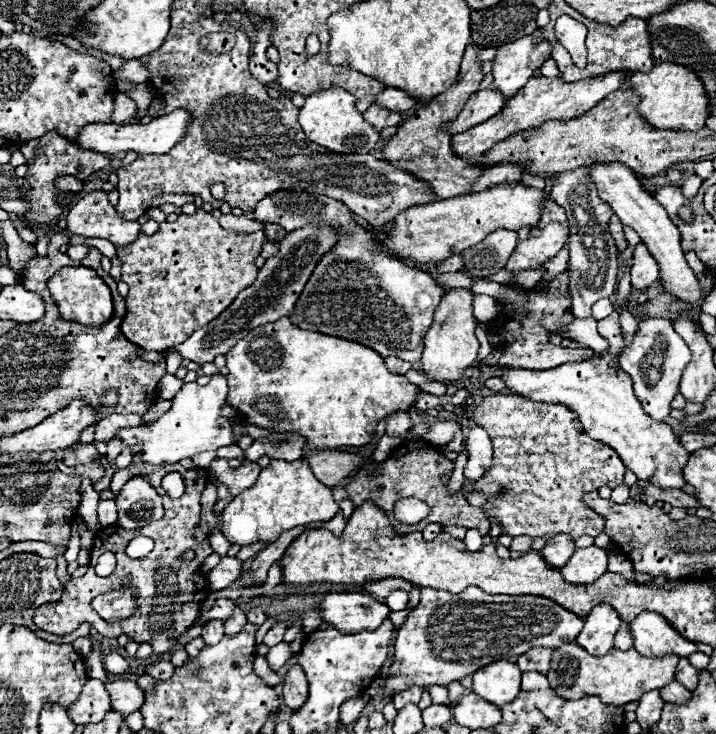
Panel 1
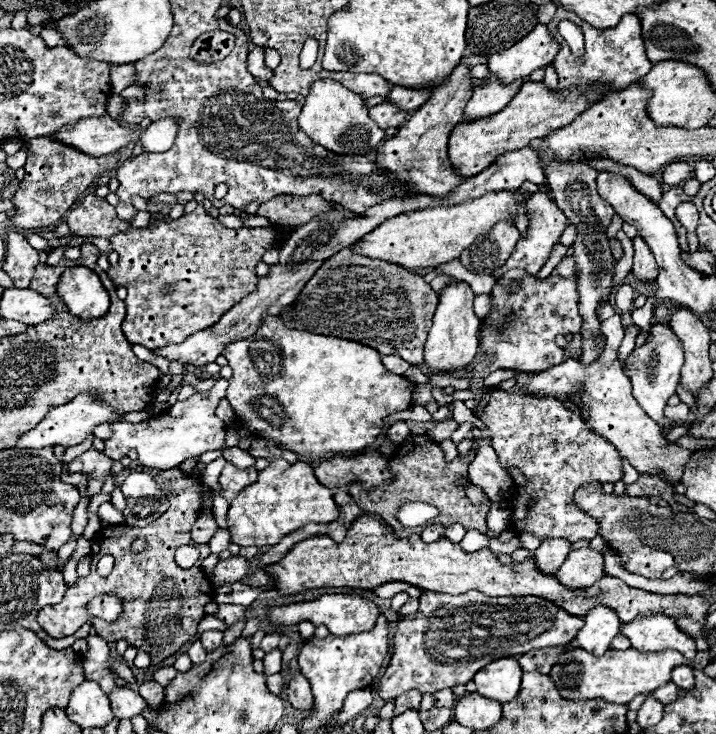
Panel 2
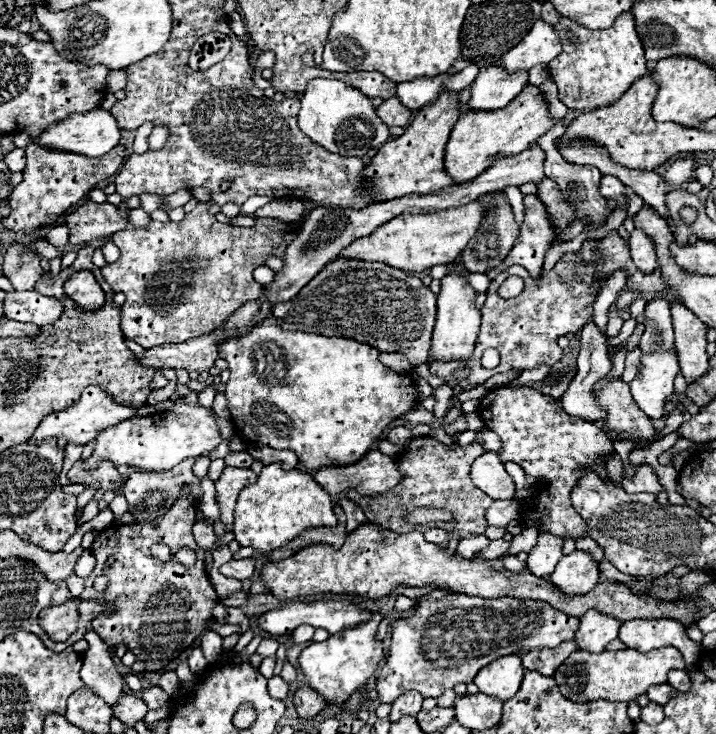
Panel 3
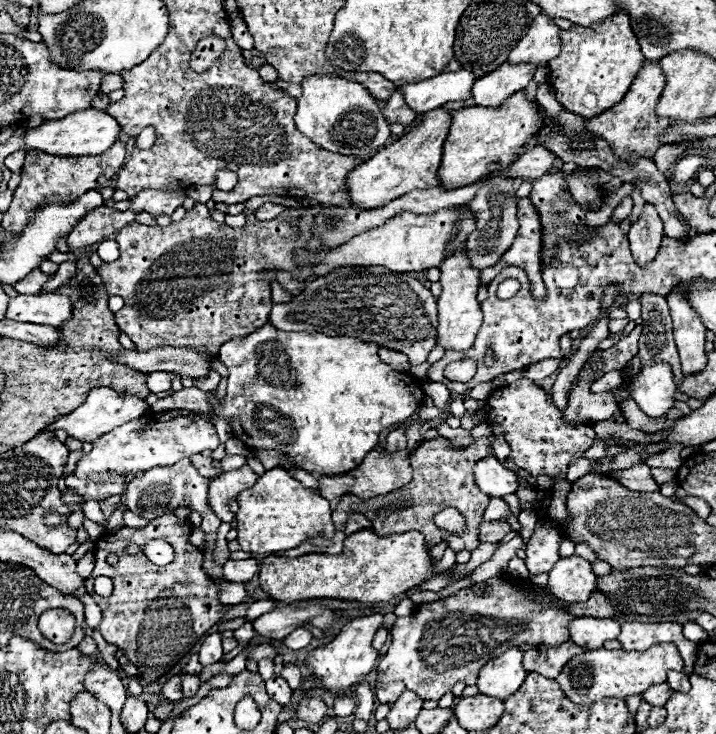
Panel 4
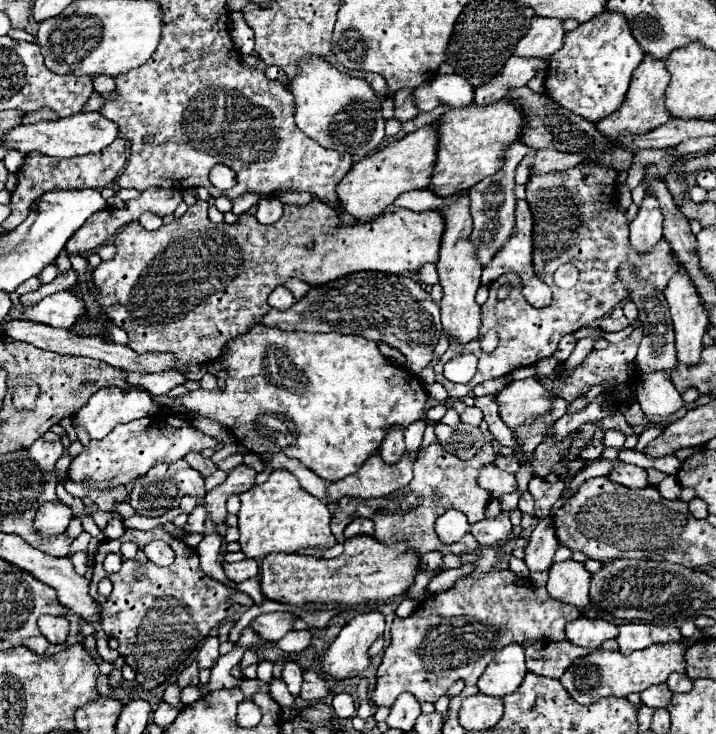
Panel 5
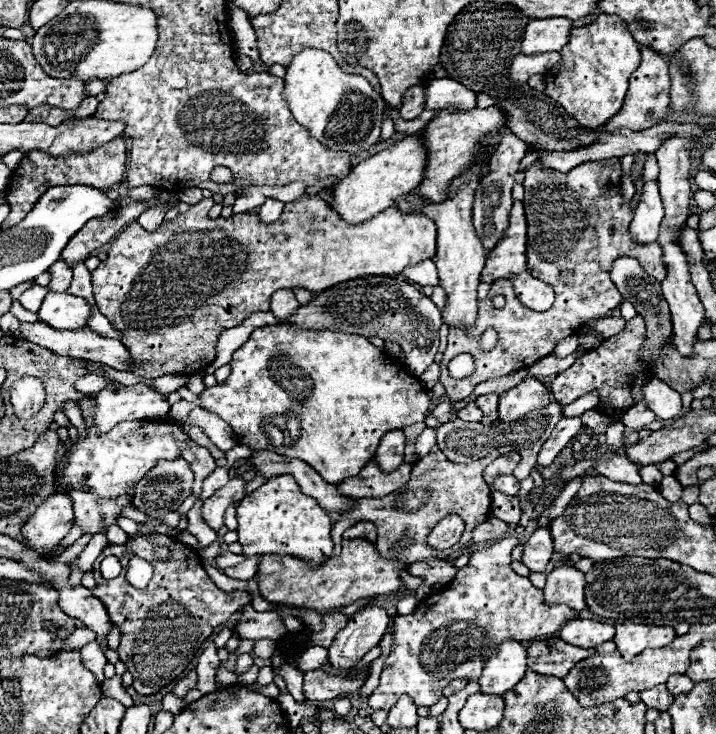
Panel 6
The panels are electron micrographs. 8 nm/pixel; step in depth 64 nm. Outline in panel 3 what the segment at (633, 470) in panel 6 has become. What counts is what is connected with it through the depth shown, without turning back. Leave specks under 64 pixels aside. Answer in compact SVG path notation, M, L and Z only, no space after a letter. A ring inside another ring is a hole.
M642 464L636 468L636 474L632 480L622 480L622 488L630 494L648 492L648 494L660 494L664 486L658 482L654 470L648 464Z

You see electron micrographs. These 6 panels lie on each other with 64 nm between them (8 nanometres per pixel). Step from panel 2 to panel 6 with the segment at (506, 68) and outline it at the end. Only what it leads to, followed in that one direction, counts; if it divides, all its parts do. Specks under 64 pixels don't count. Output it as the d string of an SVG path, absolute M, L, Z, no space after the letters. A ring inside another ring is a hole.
M530 20L526 34L522 38L522 54L540 54L540 52L558 52L568 44L570 20Z

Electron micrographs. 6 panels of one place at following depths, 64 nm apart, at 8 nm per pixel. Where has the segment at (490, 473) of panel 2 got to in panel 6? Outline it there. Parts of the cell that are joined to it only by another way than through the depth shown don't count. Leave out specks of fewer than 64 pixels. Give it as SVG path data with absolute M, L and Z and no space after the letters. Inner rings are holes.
M502 474L502 476L494 478L492 488L500 490L506 496L518 496L518 492L520 492L520 484L518 484L518 480L512 474Z

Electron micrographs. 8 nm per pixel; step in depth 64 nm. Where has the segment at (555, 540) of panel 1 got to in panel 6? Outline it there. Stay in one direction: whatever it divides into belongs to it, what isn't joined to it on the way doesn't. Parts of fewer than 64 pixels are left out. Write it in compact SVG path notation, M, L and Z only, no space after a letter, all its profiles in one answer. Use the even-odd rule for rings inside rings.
M548 526L538 528L530 540L524 544L522 562L530 568L530 572L544 572L550 558L554 554L554 542Z

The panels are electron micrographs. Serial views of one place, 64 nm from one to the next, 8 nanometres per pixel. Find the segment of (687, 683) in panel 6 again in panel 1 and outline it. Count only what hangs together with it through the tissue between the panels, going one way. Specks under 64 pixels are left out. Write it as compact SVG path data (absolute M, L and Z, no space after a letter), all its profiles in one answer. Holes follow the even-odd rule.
M682 658L682 662L676 668L676 682L686 686L688 690L694 690L698 686L700 670L688 662L688 658Z

